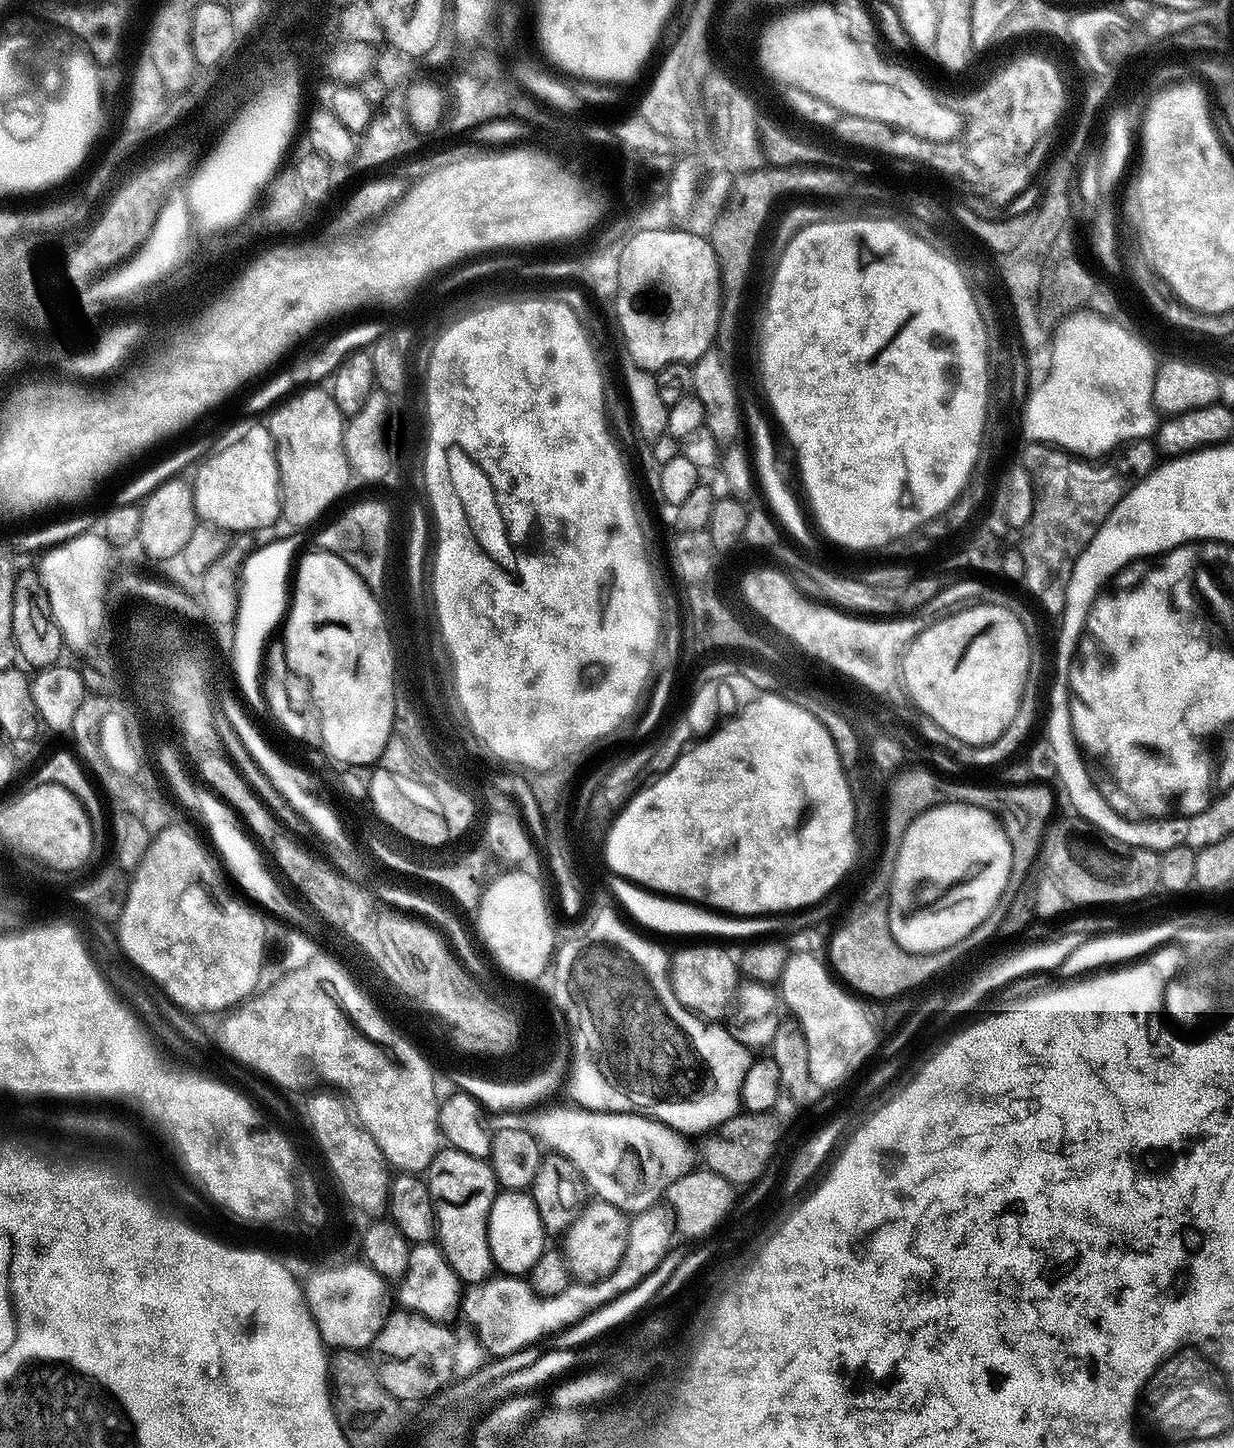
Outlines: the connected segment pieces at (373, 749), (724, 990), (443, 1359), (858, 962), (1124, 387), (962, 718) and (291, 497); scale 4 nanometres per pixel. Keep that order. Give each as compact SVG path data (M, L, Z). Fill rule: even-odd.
M305 551L295 565L294 587L282 624L282 643L288 647L296 672L304 672L312 680L316 704L320 704L320 713L324 715L324 736L319 741L323 751L338 763L346 764L342 766L375 765L386 749L395 714L395 682L390 678L388 640L382 638L380 624L384 611L363 578L342 558L326 551L313 551Z
M692 942L689 948L680 948L670 956L670 986L691 1012L703 1016L709 1022L720 1022L729 1015L734 1001L738 996L738 985L742 973L738 960L724 948L719 948L716 942Z
M395 1311L385 1315L384 1324L372 1339L366 1355L372 1361L378 1382L392 1395L393 1401L423 1402L449 1386L453 1379L456 1336L448 1324L439 1324L417 1312Z
M928 766L926 774L922 778L918 776L918 784L890 784L892 812L883 809L882 832L892 832L892 840L896 840L896 836L904 836L910 822L914 822L918 814L922 814L933 804L978 806L994 814L1004 827L1012 851L1012 873L1006 882L1006 890L1002 890L1002 898L998 898L998 906L994 906L994 910L986 914L982 926L970 930L970 934L966 934L962 942L954 942L954 946L946 946L946 950L930 954L914 954L910 950L902 950L902 946L894 942L894 934L888 929L887 911L868 910L864 916L864 924L868 928L856 928L855 922L848 920L836 933L831 933L830 943L826 948L831 971L853 993L864 998L873 996L876 1002L887 1002L893 998L903 997L908 994L904 992L934 979L939 972L954 967L963 956L970 955L975 948L982 947L992 935L997 935L1001 931L1007 912L1014 908L1015 896L1019 894L1020 888L1025 887L1027 880L1024 879L1027 878L1032 863L1035 860L1037 863L1044 847L1044 833L1053 819L1052 792L1048 786L1044 782L1012 782L1009 788L991 788L988 784L959 784L956 780L943 780L936 770Z
M1078 312L1071 313L1067 315L1064 319L1061 319L1058 326L1055 329L1055 332L1052 335L1052 344L1050 347L1050 359L1052 358L1052 365L1048 368L1048 373L1042 376L1040 382L1043 385L1043 388L1040 388L1040 392L1036 393L1036 396L1032 398L1032 403L1028 405L1028 418L1027 418L1027 429L1028 433L1034 434L1035 437L1044 437L1044 442L1046 440L1057 440L1060 444L1066 444L1069 446L1071 453L1081 457L1081 458L1100 458L1103 452L1108 452L1111 448L1119 449L1121 446L1127 445L1129 442L1136 442L1132 440L1140 440L1143 436L1151 437L1155 433L1158 427L1158 413L1156 407L1154 406L1153 393L1152 389L1152 357L1148 355L1148 351L1144 349L1144 343L1141 343L1140 340L1132 340L1132 336L1128 336L1128 331L1125 329L1115 326L1114 324L1109 324L1106 320L1097 319L1096 316L1092 317L1083 317Z
M976 602L971 606L961 607L960 612L952 615L942 615L929 623L922 633L908 643L908 648L904 652L904 657L900 663L900 674L904 682L904 689L916 707L919 708L919 711L925 712L930 720L941 727L942 730L946 730L946 733L960 739L962 743L972 745L992 744L1014 721L1014 716L1018 713L1020 700L1023 698L1023 688L1026 686L1027 674L1031 664L1031 651L1028 648L1024 649L1026 633L1021 622L1016 620L1012 612L1008 612L1006 608L1001 607L998 602L992 602L992 604L982 603Z
M324 386L305 387L272 409L266 423L276 447L280 471L282 520L304 528L314 523L347 490L348 479L353 479L344 449L346 417L338 410L331 391Z

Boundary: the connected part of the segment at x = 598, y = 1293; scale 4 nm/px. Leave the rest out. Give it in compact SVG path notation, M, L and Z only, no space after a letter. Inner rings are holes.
M496 1274L483 1284L473 1284L463 1289L462 1316L468 1319L469 1326L476 1331L481 1346L490 1354L488 1356L499 1358L519 1353L551 1332L562 1332L594 1310L606 1306L606 1302L610 1302L612 1298L605 1280L596 1284L572 1282L566 1290L562 1290L562 1294L542 1297L533 1291L527 1279Z

